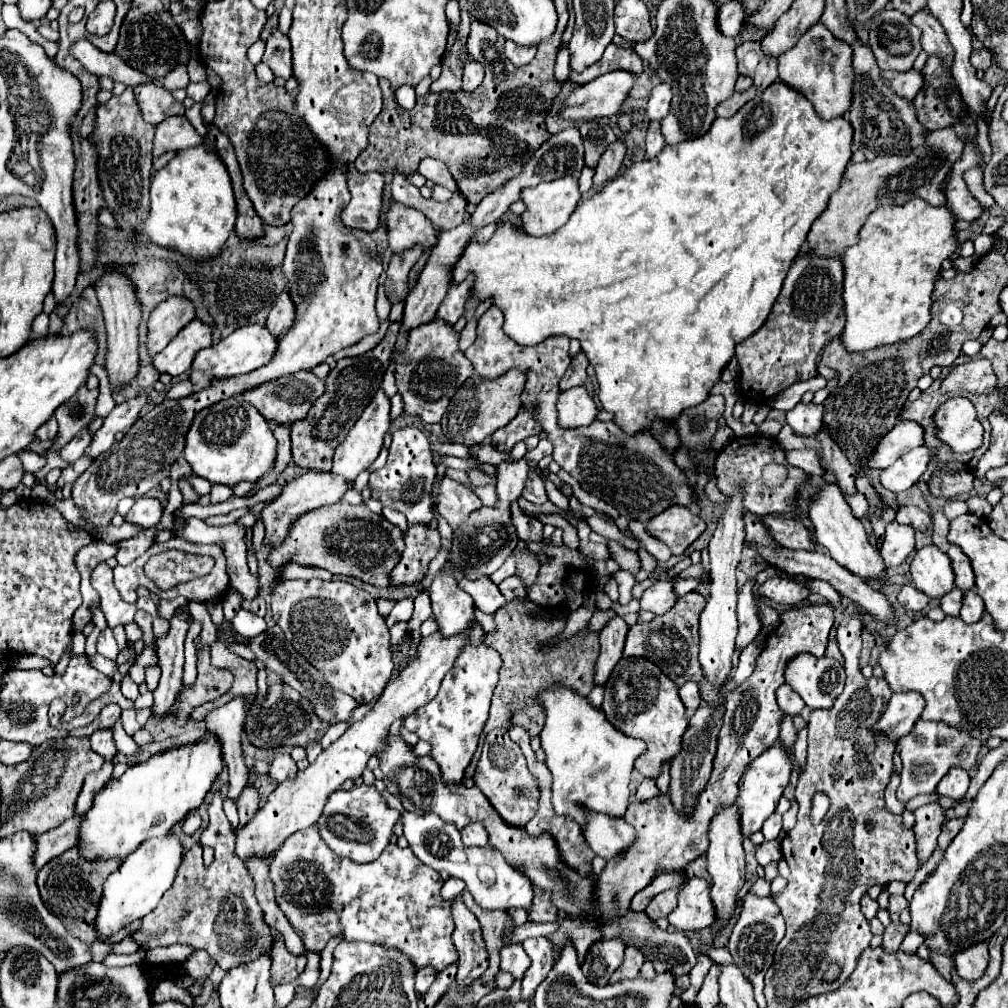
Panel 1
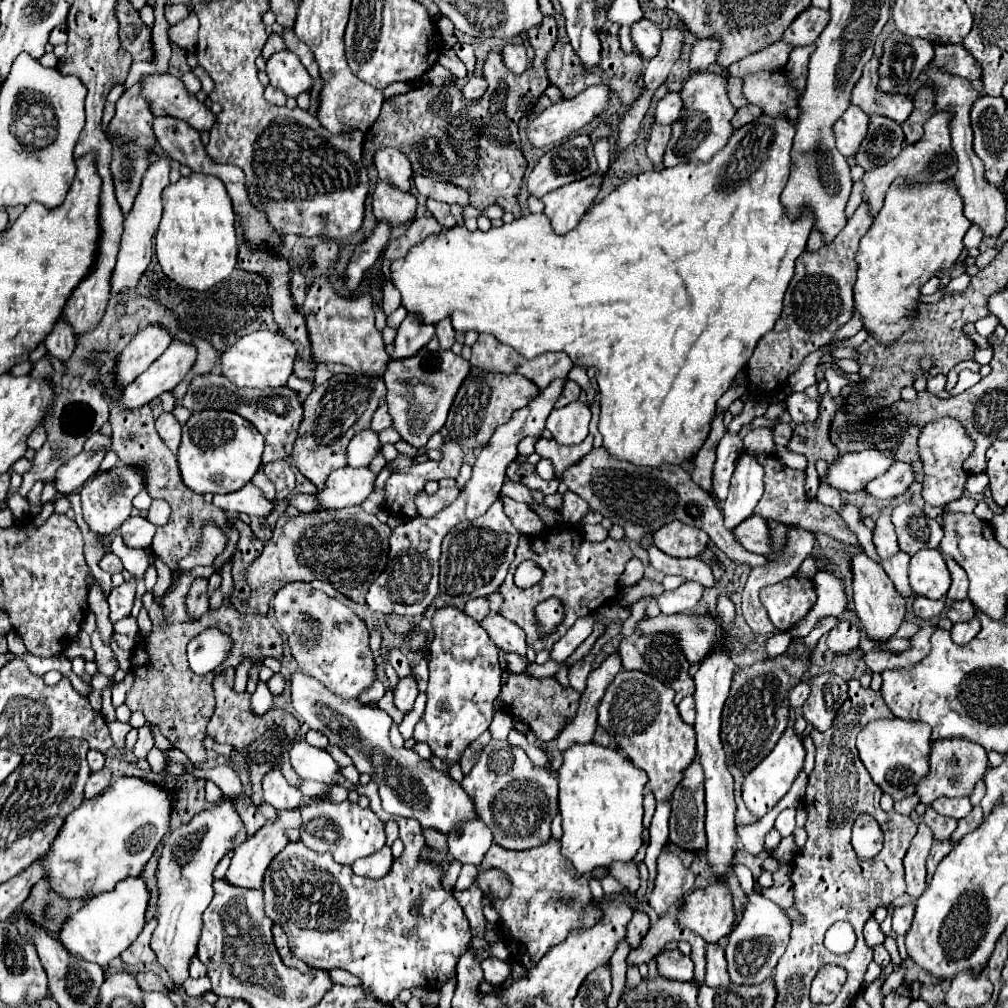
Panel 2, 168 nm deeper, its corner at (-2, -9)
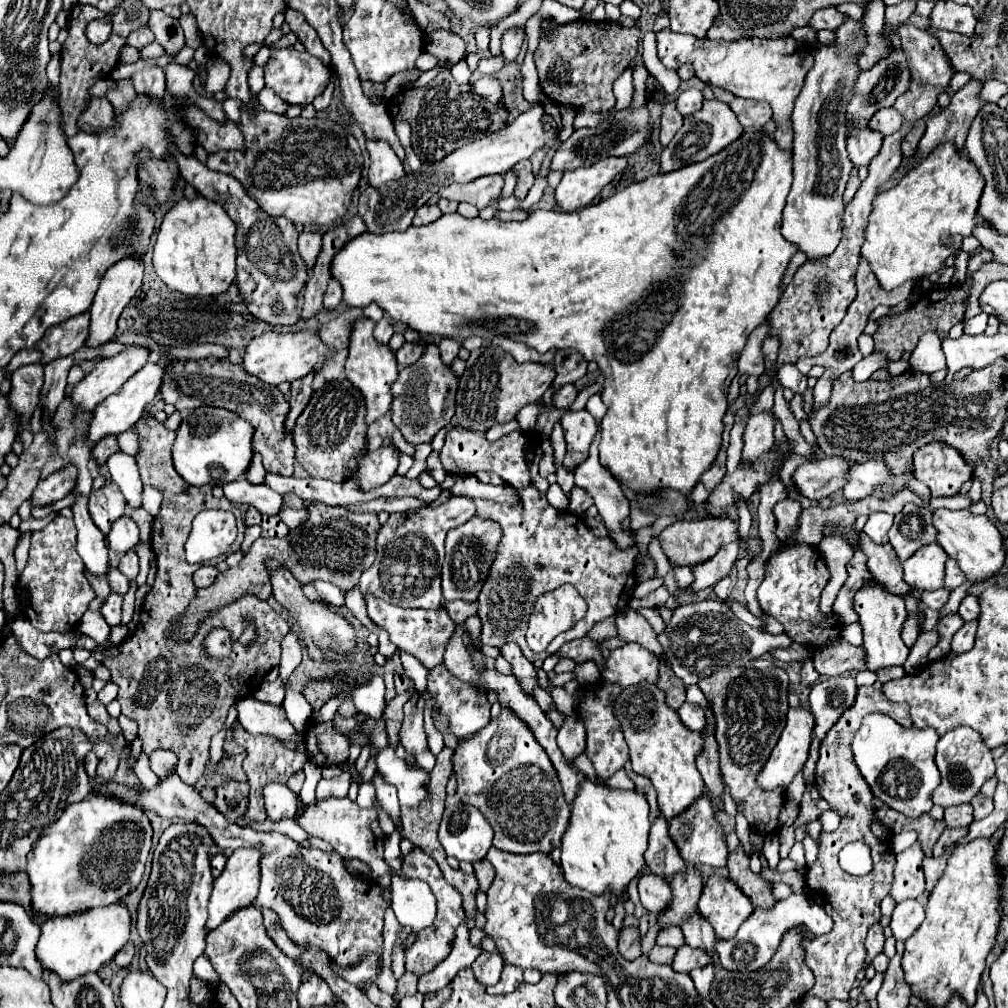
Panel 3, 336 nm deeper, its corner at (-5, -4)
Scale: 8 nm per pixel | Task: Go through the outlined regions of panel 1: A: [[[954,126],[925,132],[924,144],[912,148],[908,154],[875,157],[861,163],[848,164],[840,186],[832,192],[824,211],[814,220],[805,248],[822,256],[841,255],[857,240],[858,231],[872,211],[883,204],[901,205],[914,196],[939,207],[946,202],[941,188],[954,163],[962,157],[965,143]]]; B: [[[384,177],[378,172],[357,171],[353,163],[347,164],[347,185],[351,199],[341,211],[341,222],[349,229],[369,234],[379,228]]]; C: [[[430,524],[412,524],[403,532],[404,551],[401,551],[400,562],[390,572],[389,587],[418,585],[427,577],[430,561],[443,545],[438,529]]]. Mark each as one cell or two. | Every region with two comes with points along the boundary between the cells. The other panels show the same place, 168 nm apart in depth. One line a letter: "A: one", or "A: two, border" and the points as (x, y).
A: one
B: one
C: one

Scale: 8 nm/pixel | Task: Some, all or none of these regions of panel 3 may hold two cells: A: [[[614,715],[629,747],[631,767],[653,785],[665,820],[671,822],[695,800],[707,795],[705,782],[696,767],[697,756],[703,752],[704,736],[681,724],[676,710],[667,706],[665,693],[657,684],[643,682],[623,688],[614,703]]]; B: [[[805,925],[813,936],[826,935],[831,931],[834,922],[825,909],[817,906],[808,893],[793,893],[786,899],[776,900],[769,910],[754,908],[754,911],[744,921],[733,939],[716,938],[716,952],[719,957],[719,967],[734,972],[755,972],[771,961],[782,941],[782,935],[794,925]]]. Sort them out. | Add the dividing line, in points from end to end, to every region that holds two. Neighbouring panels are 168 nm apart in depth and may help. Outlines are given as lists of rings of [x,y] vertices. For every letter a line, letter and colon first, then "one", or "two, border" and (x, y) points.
A: one
B: one

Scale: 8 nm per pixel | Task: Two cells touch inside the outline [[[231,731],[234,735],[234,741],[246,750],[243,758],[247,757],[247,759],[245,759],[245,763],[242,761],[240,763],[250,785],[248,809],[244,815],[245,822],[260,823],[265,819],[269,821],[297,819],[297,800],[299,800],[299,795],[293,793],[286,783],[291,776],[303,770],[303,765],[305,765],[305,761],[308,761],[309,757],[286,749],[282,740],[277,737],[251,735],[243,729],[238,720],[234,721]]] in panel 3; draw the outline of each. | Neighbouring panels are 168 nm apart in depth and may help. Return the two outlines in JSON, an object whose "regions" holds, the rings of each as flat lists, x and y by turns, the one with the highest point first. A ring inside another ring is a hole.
{"regions":[[[238,720,234,721,231,731,234,735,234,741,246,750,243,758,247,757,247,759,245,759,245,763,242,761,240,763,250,785,249,804,247,812,244,815,244,820,247,823,260,823,266,819,263,797,263,790,266,785,268,783,286,784,291,776,303,770,303,765,305,765,305,761,308,761,309,757,286,749,283,746,282,740,279,740,277,737,270,737,270,735,251,735,243,729,243,726,241,726]],[[268,783,263,790,266,819,280,821,298,817,297,800,299,795,293,793,287,784]]]}

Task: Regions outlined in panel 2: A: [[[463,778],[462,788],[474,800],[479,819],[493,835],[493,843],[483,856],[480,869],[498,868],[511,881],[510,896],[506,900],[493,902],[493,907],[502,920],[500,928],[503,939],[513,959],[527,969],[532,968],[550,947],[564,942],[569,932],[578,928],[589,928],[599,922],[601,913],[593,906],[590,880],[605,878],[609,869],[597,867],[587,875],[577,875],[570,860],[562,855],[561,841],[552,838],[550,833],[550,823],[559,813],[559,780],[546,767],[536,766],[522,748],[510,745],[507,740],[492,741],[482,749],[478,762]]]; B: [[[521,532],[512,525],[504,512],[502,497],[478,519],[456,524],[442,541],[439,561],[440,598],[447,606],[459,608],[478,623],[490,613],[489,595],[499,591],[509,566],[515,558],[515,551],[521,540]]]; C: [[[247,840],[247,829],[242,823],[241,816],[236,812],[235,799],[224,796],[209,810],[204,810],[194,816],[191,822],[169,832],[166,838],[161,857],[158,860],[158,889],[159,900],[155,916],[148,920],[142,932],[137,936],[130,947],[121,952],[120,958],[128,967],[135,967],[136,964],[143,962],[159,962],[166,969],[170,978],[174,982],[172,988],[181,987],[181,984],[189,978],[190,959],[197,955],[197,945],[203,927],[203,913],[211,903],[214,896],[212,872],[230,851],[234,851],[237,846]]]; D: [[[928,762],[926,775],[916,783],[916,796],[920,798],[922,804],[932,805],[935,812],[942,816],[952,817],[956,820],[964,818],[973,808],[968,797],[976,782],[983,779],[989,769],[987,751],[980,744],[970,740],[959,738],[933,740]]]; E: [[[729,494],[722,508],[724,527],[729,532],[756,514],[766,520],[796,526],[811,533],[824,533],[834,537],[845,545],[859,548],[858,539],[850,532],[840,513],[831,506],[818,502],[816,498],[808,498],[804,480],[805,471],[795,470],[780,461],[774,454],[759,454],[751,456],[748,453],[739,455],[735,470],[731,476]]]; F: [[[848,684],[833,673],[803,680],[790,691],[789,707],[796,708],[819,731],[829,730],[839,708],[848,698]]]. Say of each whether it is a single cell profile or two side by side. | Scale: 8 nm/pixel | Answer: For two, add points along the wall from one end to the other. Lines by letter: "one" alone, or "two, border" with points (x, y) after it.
A: two, border (551, 837), (544, 843), (527, 849), (508, 849), (493, 843)
B: two, border (487, 596), (485, 594), (477, 595), (469, 599), (463, 609)
C: two, border (155, 915), (156, 925), (152, 932), (150, 946), (157, 959)
D: two, border (967, 797), (941, 795), (932, 804)
E: two, border (755, 456), (763, 469), (762, 480), (764, 487), (762, 495), (753, 510), (754, 513)
F: two, border (807, 681), (810, 690), (809, 694), (799, 710)

